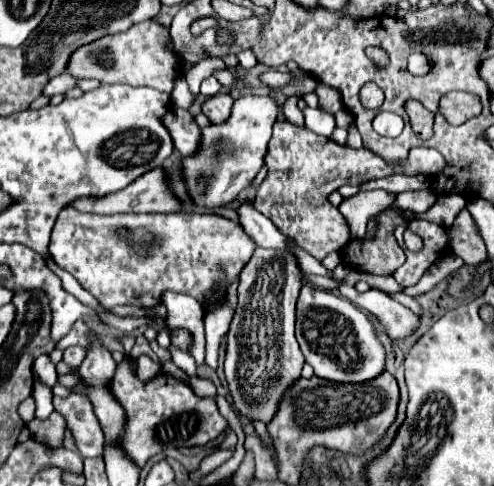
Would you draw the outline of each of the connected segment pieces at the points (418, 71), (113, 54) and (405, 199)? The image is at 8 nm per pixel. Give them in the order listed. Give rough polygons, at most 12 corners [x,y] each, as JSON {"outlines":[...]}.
{"outlines":[[[423,53],[408,57],[408,71],[426,75],[431,62]],[[150,19],[80,47],[78,79],[170,93],[182,67]],[[430,189],[396,195],[390,209],[428,211],[436,203]]]}

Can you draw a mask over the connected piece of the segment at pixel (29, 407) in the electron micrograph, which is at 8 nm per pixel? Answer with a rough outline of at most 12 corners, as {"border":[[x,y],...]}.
{"border":[[34,397],[24,399],[18,413],[24,423],[34,419]]}

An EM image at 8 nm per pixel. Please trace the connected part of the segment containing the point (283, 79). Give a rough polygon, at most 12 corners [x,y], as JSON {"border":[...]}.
{"border":[[268,71],[262,75],[266,87],[282,87],[290,81],[288,73]]}

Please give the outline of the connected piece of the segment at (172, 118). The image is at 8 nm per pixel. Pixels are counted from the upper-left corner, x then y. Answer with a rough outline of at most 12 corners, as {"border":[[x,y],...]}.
{"border":[[186,109],[164,115],[174,149],[198,151],[200,127]]}

